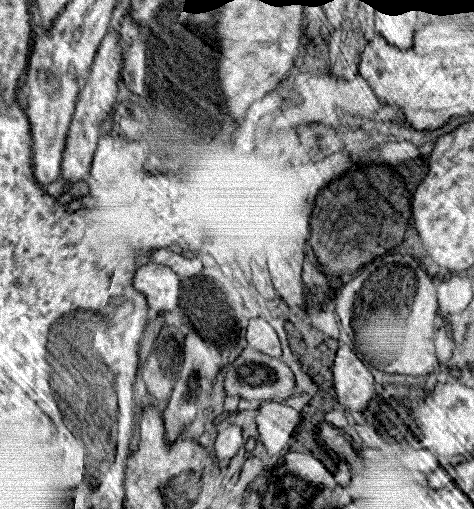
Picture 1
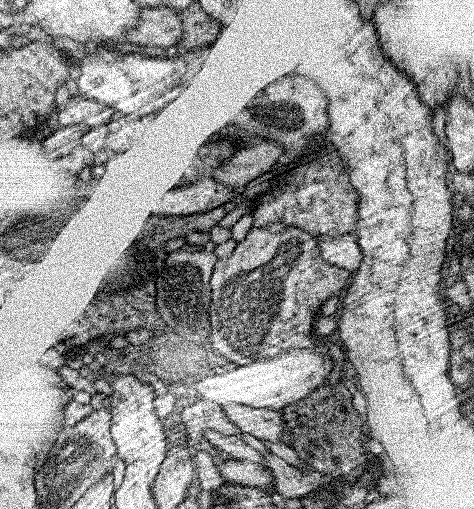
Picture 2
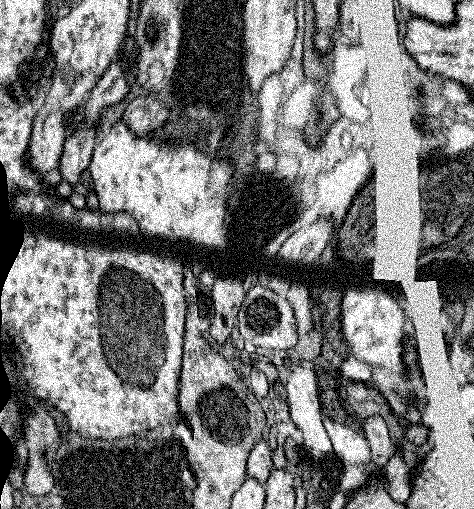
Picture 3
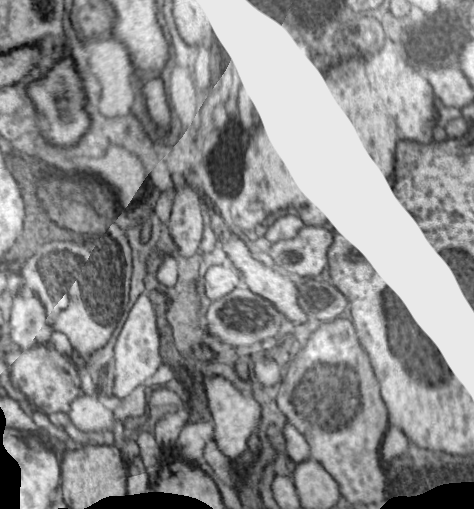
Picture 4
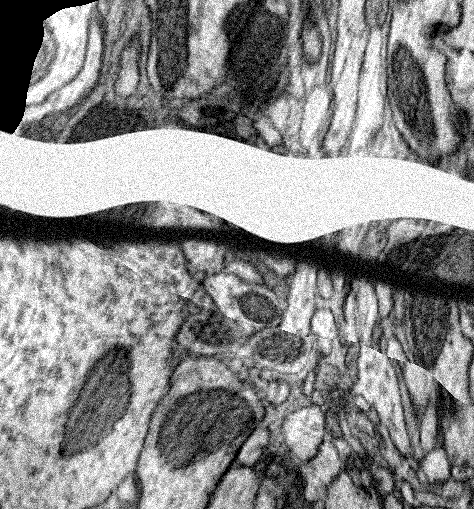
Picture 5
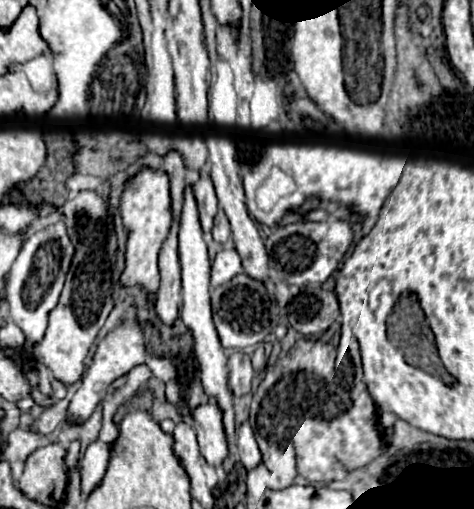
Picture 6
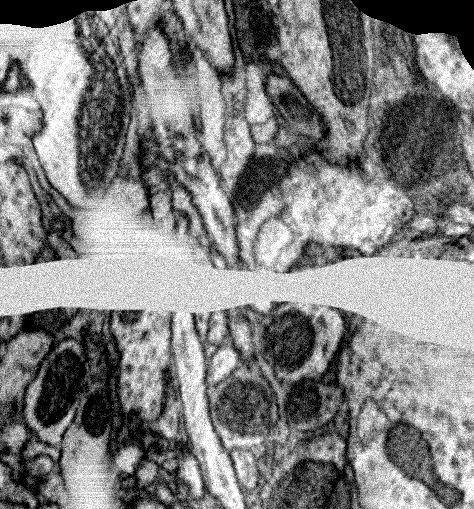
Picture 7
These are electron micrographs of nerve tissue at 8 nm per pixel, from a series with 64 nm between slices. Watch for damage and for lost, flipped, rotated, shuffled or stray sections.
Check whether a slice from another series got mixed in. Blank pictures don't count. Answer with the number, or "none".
2

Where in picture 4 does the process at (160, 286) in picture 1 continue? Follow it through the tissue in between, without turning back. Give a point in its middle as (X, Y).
(303, 256)

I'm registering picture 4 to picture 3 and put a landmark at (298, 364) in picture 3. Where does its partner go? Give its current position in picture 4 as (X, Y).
(209, 363)

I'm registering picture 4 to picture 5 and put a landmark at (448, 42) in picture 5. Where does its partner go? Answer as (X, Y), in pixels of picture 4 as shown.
(9, 74)

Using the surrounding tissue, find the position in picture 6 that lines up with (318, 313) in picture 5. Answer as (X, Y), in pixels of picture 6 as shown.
(228, 251)

